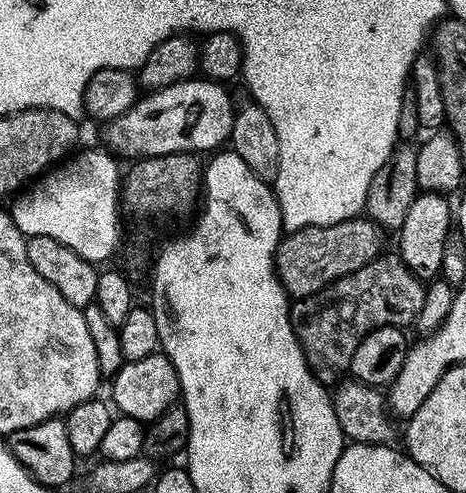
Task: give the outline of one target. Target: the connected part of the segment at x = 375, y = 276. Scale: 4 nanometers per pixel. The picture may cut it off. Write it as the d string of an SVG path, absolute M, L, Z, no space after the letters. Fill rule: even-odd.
M382 255L311 296L296 298L289 307L289 321L309 370L322 385L336 386L349 373L355 347L367 334L384 325L409 327L416 322L419 311L423 311L425 286L426 282L415 276L399 255Z

